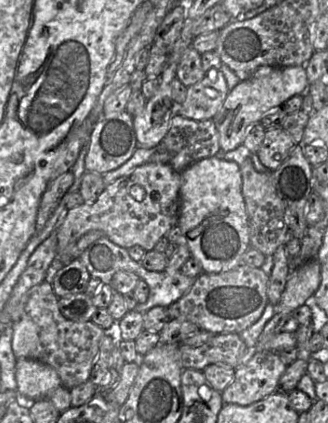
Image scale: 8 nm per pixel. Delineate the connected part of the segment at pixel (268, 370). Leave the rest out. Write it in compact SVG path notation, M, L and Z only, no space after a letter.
M251 350L251 356L235 369L235 376L221 392L224 404L248 406L273 394L287 365L277 352Z

